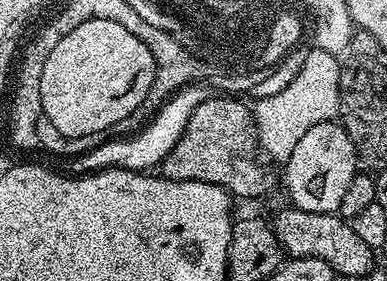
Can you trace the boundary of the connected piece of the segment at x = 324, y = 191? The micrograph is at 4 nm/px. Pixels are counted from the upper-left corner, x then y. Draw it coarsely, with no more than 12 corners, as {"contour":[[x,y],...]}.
{"contour":[[317,123],[282,169],[294,208],[338,213],[357,171],[342,125]]}

